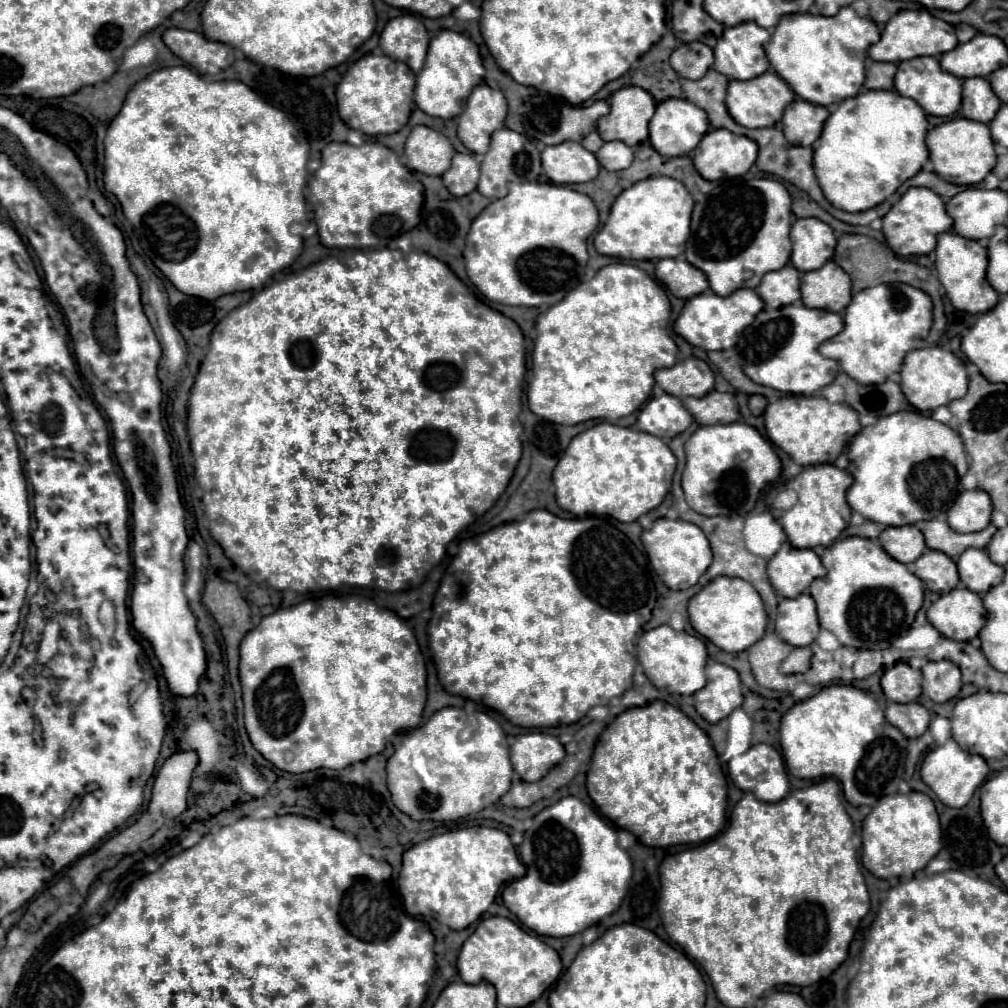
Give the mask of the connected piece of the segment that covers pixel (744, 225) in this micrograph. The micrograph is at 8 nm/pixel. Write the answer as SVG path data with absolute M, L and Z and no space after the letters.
M770 178L722 180L692 212L692 232L686 242L686 260L702 270L718 296L746 286L756 288L770 270L780 270L790 260L790 194Z

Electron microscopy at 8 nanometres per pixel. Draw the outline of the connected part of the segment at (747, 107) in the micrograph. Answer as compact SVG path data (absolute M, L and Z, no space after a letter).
M768 70L766 74L760 74L758 78L746 80L746 82L730 82L726 92L726 108L730 110L730 116L744 128L764 128L774 126L782 118L782 110L794 100L794 92L778 74Z

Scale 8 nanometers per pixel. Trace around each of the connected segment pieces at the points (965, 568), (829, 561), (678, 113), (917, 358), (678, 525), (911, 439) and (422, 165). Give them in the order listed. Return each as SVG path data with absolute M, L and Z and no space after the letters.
M970 548L964 550L962 556L958 558L958 572L960 572L960 582L978 594L984 594L992 586L998 586L1004 578L1004 568L994 564L986 550Z
M850 536L838 540L824 550L822 564L828 574L816 578L808 592L816 600L820 626L836 634L844 646L880 650L908 632L922 606L924 586L902 562L894 562L882 550L878 539Z
M668 98L656 106L656 114L650 120L650 142L660 156L676 158L692 152L702 136L708 132L706 112L682 98Z
M928 346L906 354L900 376L902 376L900 386L904 396L914 408L922 412L950 404L952 400L962 398L968 390L968 374L966 374L964 362L944 346Z
M668 518L656 520L652 528L642 532L642 544L646 548L652 568L670 590L686 590L694 586L712 562L712 550L708 538L696 524L684 520L668 520Z
M916 410L894 412L862 428L848 446L848 472L854 478L846 500L866 520L904 526L940 518L960 494L960 478L966 474L962 438L948 424L922 416Z
M414 126L404 144L404 156L410 170L442 176L450 168L454 148L444 134L428 126Z

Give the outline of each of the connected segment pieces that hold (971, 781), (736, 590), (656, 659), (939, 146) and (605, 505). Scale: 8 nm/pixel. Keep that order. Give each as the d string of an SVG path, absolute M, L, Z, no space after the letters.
M950 738L946 744L936 746L922 758L920 766L920 778L924 784L932 788L932 792L938 796L938 800L948 808L962 808L970 802L976 788L986 780L988 776L988 764L978 754L968 754L960 750L960 746Z
M728 576L714 578L696 596L692 596L688 604L688 614L692 628L726 652L742 652L758 642L764 636L768 624L764 602L760 594L752 588L752 584L742 578Z
M658 626L644 632L636 646L638 662L644 668L644 674L656 688L668 688L678 694L694 694L706 686L704 666L708 662L706 646L700 638L686 632L676 632L670 626Z
M954 118L940 126L934 126L926 134L926 146L928 146L930 162L938 178L952 184L962 184L962 186L978 184L986 178L986 174L996 164L994 142L990 138L988 126L982 122L970 122L968 118Z
M600 422L592 426L590 430L580 432L576 438L572 438L570 446L566 448L564 456L554 468L552 480L556 488L556 500L562 510L568 510L580 518L582 516L612 516L620 522L634 522L664 500L664 496L670 490L670 468L674 474L676 458L660 438L654 438L652 434L646 434L634 428L622 428L608 422Z

